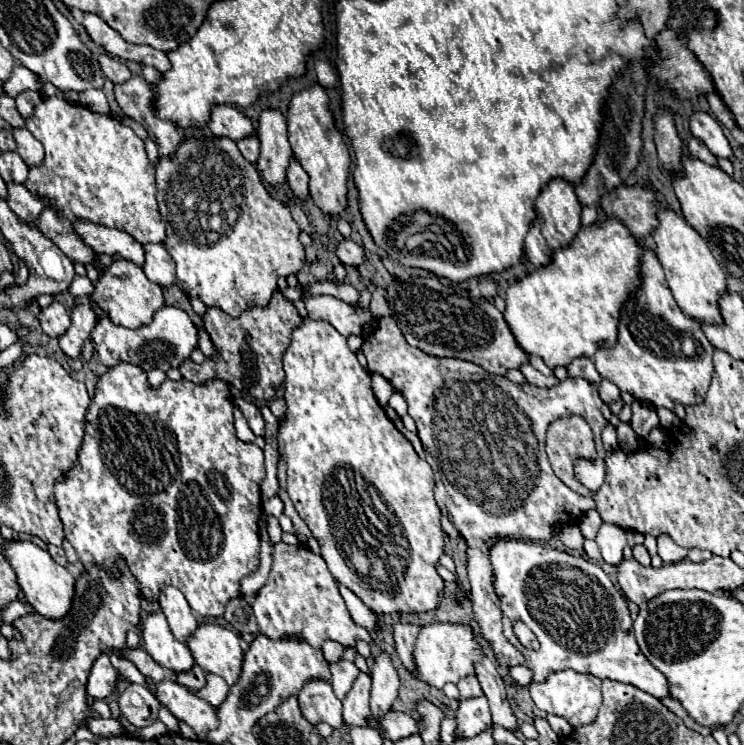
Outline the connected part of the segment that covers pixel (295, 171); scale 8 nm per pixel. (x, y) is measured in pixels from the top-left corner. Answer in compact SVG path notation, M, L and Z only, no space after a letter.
M294 156L290 158L286 178L288 178L288 184L294 192L294 196L300 198L300 200L306 200L306 196L308 196L308 174L304 172L304 168L300 166L300 162Z

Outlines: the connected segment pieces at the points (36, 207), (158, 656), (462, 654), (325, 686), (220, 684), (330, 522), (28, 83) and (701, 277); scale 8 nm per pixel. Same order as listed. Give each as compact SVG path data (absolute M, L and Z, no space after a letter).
M10 182L8 184L8 198L6 198L10 210L18 216L18 220L22 220L24 224L36 226L36 220L40 218L40 214L46 208L52 208L54 212L60 212L52 200L28 190L24 184L16 184Z
M160 608L152 610L152 612L144 618L144 622L142 622L142 640L144 640L144 648L150 652L150 656L152 656L158 664L162 664L166 670L170 670L170 672L182 672L182 670L188 670L188 668L194 666L194 658L192 658L188 646L186 646L184 642L180 642L180 640L172 634L172 630L168 628L168 622L166 622L166 618L164 618L164 614L162 614Z
M426 624L422 626L416 646L414 646L414 674L418 680L442 688L446 682L458 682L460 678L474 674L474 662L480 660L482 650L474 638L474 630L470 626L456 626L456 624Z
M314 678L306 682L298 700L304 718L310 724L328 722L330 726L338 726L338 728L342 726L342 702L334 694L332 684L328 680Z
M206 674L206 686L200 688L200 690L194 690L194 694L198 698L202 698L204 702L208 702L210 706L218 708L226 696L228 696L228 690L230 686L226 684L226 680L222 676L216 676L216 674Z
M304 318L304 324L292 332L292 342L290 342L288 350L284 352L284 372L286 372L284 390L286 390L288 412L286 412L280 432L278 432L278 452L286 460L286 468L288 468L286 492L292 500L296 512L312 530L312 536L318 540L320 554L326 560L328 570L340 584L348 586L374 612L384 612L384 614L406 612L408 614L408 612L426 612L426 610L436 608L440 602L440 590L442 590L444 582L438 576L434 564L438 562L438 556L444 552L444 532L440 528L440 508L436 506L436 500L434 500L432 468L428 466L426 460L422 460L414 452L412 444L396 430L392 420L384 414L382 406L378 404L378 400L372 394L370 374L366 374L362 370L362 366L356 360L356 354L348 348L346 338L340 336L328 322L322 322L322 320L316 322L316 320Z
M16 66L14 70L12 70L12 76L4 82L4 86L2 86L2 94L6 94L6 96L10 96L10 98L16 98L20 92L24 92L24 90L40 90L42 88L42 84L36 80L36 76L28 70L28 68L24 68L24 66Z
M658 210L658 222L658 228L652 232L656 244L654 252L664 268L666 282L672 290L674 300L694 320L722 324L718 296L726 290L726 274L722 272L718 260L712 256L706 240L682 216L674 214L672 210Z

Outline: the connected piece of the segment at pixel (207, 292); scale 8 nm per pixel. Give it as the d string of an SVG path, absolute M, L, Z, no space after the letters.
M206 136L206 138L188 138L188 140L182 140L180 146L176 148L176 152L172 156L162 156L158 162L156 162L156 188L158 188L158 194L156 194L156 200L160 204L160 214L162 214L162 220L166 222L166 240L164 240L164 246L168 248L172 260L176 262L176 286L186 294L186 296L196 296L200 298L206 306L214 306L214 308L220 308L224 310L228 316L232 318L238 318L244 310L248 308L266 308L272 294L278 290L276 286L276 280L280 276L288 276L288 274L294 274L298 272L302 266L304 266L304 246L300 244L298 240L298 234L300 234L300 226L292 220L290 216L290 210L276 198L270 196L270 192L266 190L264 182L262 182L262 176L258 172L258 168L248 162L234 140L230 138L214 138L214 136Z

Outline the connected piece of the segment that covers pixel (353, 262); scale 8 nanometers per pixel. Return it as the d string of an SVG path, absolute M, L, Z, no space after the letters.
M342 240L342 242L336 246L336 256L338 256L338 260L340 260L344 266L360 266L360 264L366 260L362 246L358 246L358 244L352 242L352 240Z

